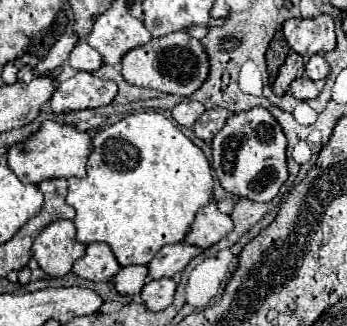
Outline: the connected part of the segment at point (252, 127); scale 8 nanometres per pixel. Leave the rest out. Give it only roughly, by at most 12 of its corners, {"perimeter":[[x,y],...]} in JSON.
{"perimeter":[[262,107],[212,141],[220,185],[272,201],[288,177],[286,137]]}

